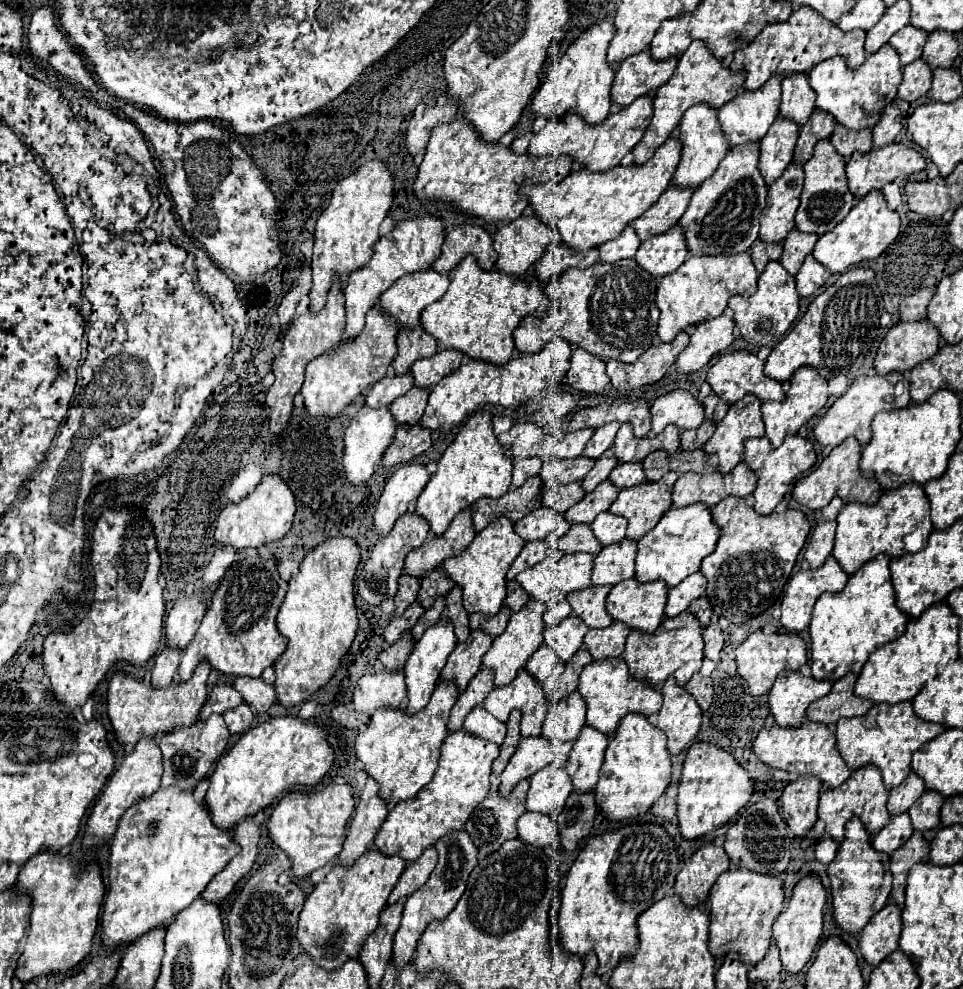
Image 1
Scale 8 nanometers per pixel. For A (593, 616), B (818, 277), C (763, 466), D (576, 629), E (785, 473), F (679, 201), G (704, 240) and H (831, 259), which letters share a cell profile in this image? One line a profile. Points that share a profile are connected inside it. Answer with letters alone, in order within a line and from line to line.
A
B
C E
D
F
G
H

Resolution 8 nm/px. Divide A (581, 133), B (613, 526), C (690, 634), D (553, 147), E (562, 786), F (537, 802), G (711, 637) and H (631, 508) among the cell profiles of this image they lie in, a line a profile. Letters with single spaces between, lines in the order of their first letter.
A D
B
C
E F
G
H

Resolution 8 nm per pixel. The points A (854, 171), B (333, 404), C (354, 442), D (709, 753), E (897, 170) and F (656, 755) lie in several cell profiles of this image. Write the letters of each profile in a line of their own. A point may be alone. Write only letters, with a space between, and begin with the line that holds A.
A E
B
C
D
F

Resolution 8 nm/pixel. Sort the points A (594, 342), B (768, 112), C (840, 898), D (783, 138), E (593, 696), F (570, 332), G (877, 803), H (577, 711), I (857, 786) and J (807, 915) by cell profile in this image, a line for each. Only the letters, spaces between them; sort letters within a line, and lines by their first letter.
A F
B
C
D
E
G I
H
J

